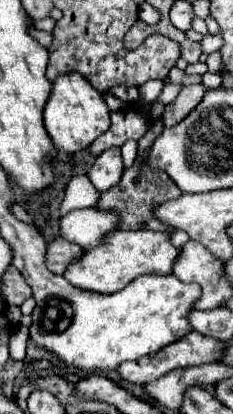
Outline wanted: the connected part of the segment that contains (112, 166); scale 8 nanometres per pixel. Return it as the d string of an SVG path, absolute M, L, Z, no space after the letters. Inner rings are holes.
M110 148L106 152L102 152L96 162L92 164L88 178L90 182L96 186L96 190L104 192L106 188L112 188L114 184L120 182L120 176L124 172L124 164L122 164L122 154L118 148Z

